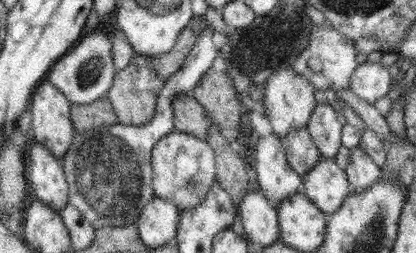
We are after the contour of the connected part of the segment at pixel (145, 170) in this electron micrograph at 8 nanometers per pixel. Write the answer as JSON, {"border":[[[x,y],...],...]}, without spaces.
{"border":[[[212,27],[197,37],[185,63],[169,79],[159,93],[154,116],[140,126],[116,123],[76,132],[61,163],[69,184],[67,202],[73,204],[95,228],[119,227],[134,222],[147,202],[155,196],[152,184],[151,154],[154,145],[175,130],[172,101],[179,94],[190,93],[205,72],[212,67],[220,48],[214,45]]]}

